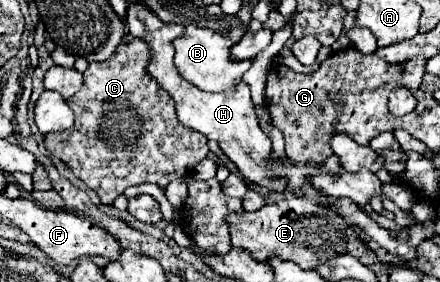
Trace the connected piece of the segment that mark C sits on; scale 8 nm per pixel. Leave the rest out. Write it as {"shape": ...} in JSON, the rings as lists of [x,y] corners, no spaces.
{"shape":[[[125,36],[109,60],[91,62],[83,72],[81,90],[67,100],[69,108],[75,112],[75,124],[71,130],[61,134],[47,134],[45,148],[55,158],[63,160],[71,172],[83,180],[103,204],[113,204],[113,200],[125,192],[129,186],[139,186],[153,182],[159,188],[165,188],[171,180],[189,176],[193,168],[207,156],[205,136],[185,128],[175,116],[175,104],[167,92],[149,76],[149,50],[145,40]]]}

